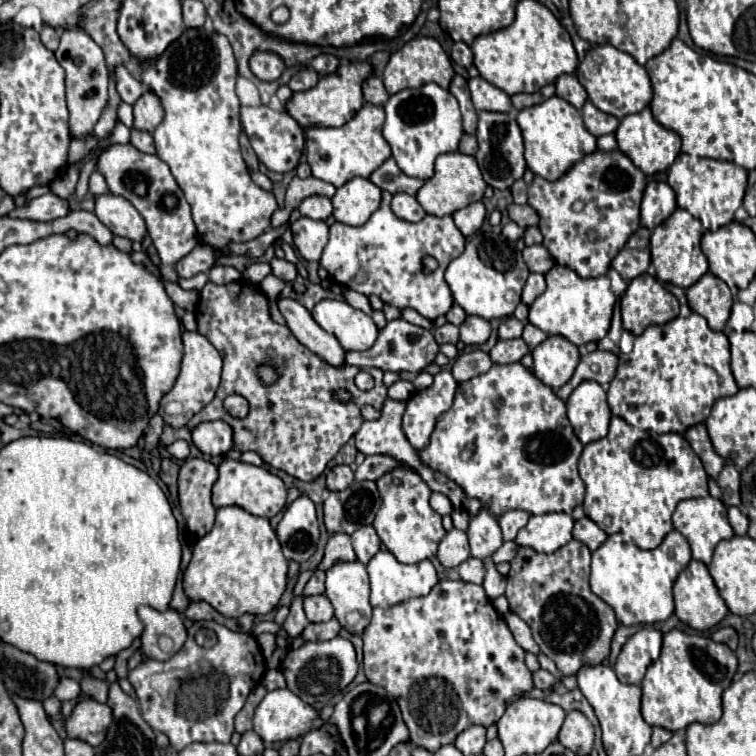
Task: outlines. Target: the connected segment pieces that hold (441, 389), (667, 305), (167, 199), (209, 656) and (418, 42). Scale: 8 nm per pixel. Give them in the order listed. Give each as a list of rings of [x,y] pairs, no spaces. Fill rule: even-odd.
[[[448,370],[434,376],[434,384],[416,392],[406,402],[406,414],[402,416],[402,430],[414,450],[424,450],[430,442],[430,434],[438,418],[452,406],[458,382]]]
[[[642,274],[630,280],[620,300],[622,326],[640,336],[652,324],[666,324],[678,316],[678,300],[664,290],[654,276]]]
[[[110,144],[100,152],[96,170],[106,178],[110,194],[126,198],[142,214],[148,226],[148,236],[160,254],[162,266],[176,266],[178,260],[184,258],[184,248],[194,248],[198,244],[190,206],[172,178],[168,164],[156,154],[144,154],[132,144]]]
[[[196,622],[188,630],[188,640],[178,654],[174,654],[168,662],[142,662],[128,674],[128,680],[136,690],[142,718],[154,732],[166,734],[170,746],[180,752],[192,742],[230,742],[230,736],[234,732],[234,718],[242,710],[250,690],[262,682],[264,672],[264,656],[252,634],[232,632],[216,622]],[[202,626],[212,628],[218,636],[218,642],[212,648],[202,648],[196,642],[196,632]],[[174,668],[182,670],[184,674],[176,674],[174,686],[170,686],[168,690],[170,694],[164,696],[152,686],[152,678]]]
[[[426,36],[414,38],[408,44],[404,44],[398,52],[394,52],[384,70],[384,86],[386,86],[388,94],[396,94],[406,88],[418,88],[428,82],[436,82],[438,86],[442,86],[446,90],[450,86],[452,78],[454,78],[454,68],[452,68],[448,54],[442,50],[442,46],[434,38],[426,38]]]

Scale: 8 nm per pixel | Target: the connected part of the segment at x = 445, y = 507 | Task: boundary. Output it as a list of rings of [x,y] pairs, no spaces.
[[[432,492],[432,496],[430,496],[430,506],[432,506],[438,514],[442,514],[442,516],[452,512],[450,500],[448,500],[444,494],[440,494],[440,492]]]

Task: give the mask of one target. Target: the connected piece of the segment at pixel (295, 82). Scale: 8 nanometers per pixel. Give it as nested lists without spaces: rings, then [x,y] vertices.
[[[302,68],[292,80],[290,80],[290,90],[294,90],[294,92],[304,92],[304,90],[310,90],[310,88],[314,88],[316,84],[318,84],[318,80],[320,80],[320,76],[312,70],[312,68]]]

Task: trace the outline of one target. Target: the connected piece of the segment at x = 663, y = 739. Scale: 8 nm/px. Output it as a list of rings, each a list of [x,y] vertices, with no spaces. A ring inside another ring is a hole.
[[[652,728],[652,746],[654,748],[658,748],[658,746],[662,746],[662,744],[666,744],[668,740],[672,738],[672,732],[668,732],[668,730],[664,730],[664,728]]]

